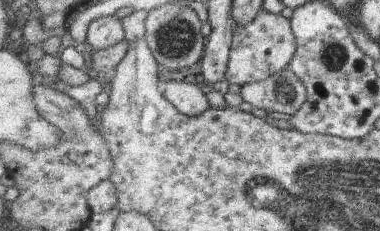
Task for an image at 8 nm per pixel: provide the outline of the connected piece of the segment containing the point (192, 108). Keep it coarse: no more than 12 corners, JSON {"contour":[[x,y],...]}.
{"contour":[[188,81],[163,85],[166,97],[186,115],[211,108],[200,85]]}

